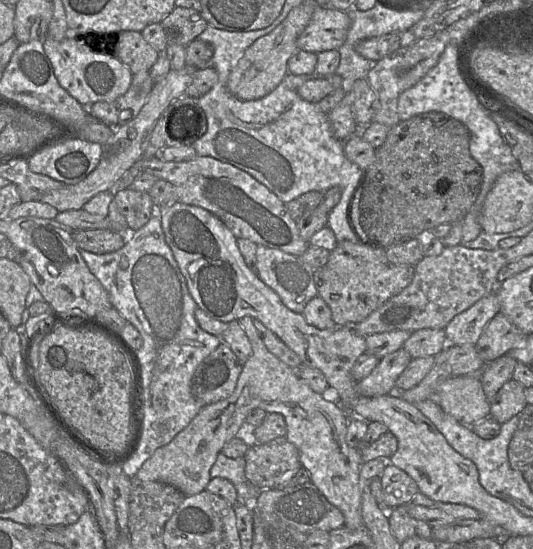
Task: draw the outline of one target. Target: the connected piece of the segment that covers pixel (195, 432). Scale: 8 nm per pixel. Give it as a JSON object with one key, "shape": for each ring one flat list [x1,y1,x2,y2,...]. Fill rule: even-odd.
{"shape":[[245,316,239,323,251,343,252,354,242,365,233,394,203,406,186,428,144,462,136,477,141,481,171,485,186,497,199,494,206,490,211,480,210,469,223,446,243,429,247,414,261,408,285,418,285,438,297,447,301,465,309,472,311,483,343,513,344,526,352,530,362,527,359,476,362,461,360,451,349,446,345,439,349,413,332,396,314,392,298,378,294,369,273,355,259,337,253,318]]}

